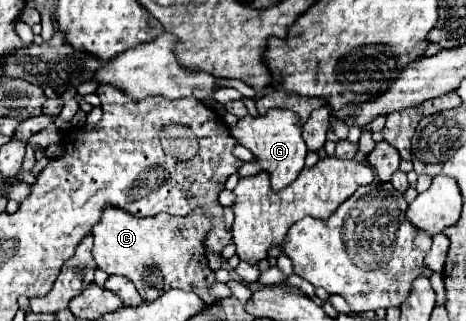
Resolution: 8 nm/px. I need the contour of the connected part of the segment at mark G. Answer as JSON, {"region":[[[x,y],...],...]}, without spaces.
{"region":[[[268,109],[266,115],[258,115],[258,117],[246,115],[246,117],[238,119],[236,127],[230,133],[232,133],[232,137],[236,137],[240,141],[240,145],[248,147],[256,155],[256,163],[252,167],[240,167],[238,169],[240,177],[268,171],[270,173],[270,185],[272,185],[272,189],[278,191],[278,189],[290,185],[298,177],[300,169],[304,167],[304,157],[306,157],[308,147],[302,139],[300,117],[294,111]]]}

